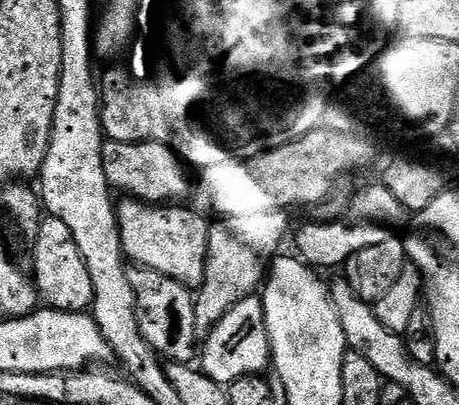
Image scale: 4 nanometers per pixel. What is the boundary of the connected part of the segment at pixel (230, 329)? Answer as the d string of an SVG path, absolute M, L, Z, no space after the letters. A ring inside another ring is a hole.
M260 297L244 298L242 302L230 308L227 316L223 316L223 320L219 320L216 328L212 330L208 338L204 339L203 353L200 358L202 362L200 365L205 375L222 384L232 384L240 378L257 376L265 372L261 370L270 369L269 337ZM204 350L205 355L203 355Z

